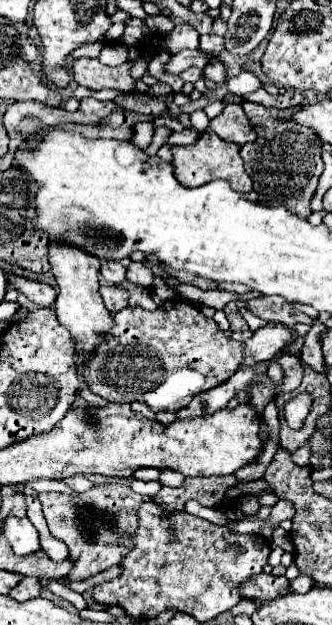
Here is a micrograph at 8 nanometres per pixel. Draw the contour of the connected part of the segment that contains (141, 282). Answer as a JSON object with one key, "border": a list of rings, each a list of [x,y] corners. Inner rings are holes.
{"border":[[[131,263],[127,267],[127,279],[139,287],[149,287],[153,282],[153,271],[147,263]]]}

